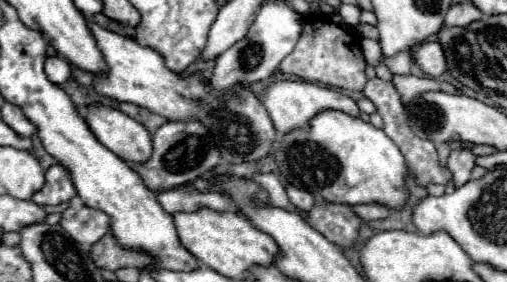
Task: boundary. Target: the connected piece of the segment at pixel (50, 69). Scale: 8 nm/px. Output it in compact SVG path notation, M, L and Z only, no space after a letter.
M61 56L47 58L45 74L53 84L63 84L63 82L67 82L71 78L71 64Z

